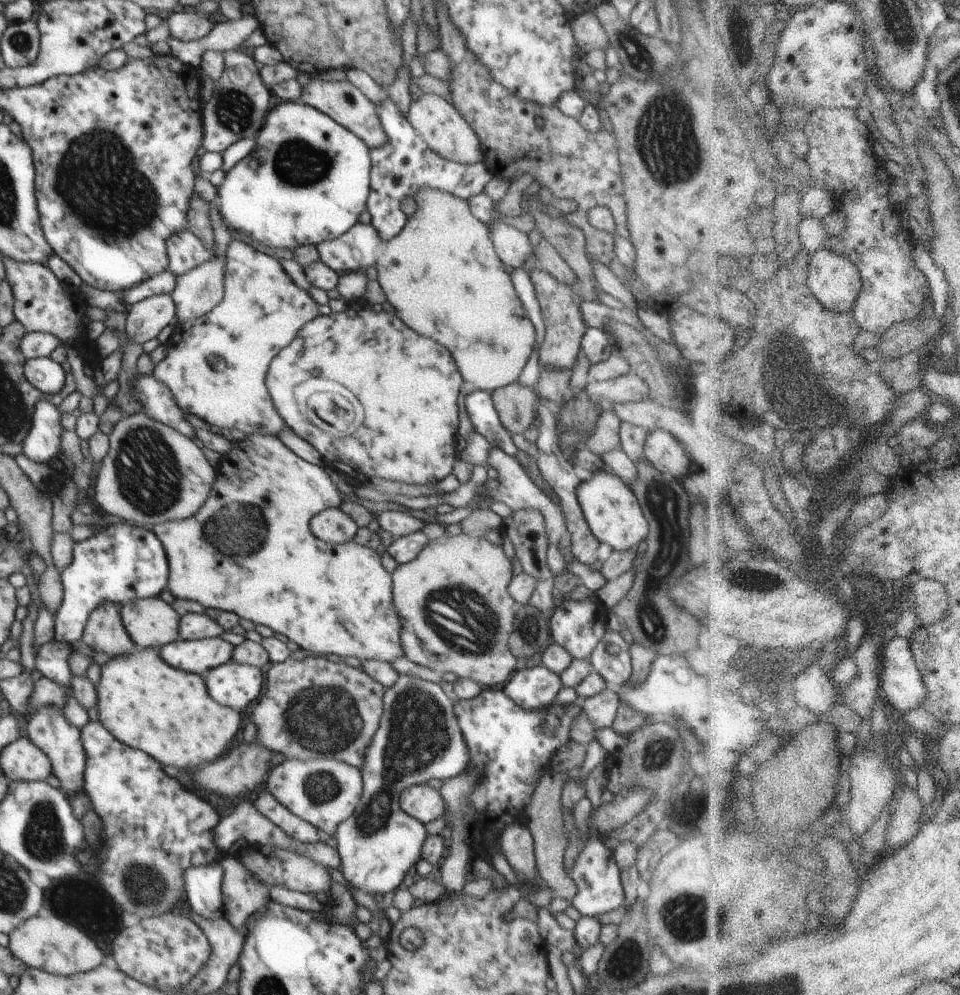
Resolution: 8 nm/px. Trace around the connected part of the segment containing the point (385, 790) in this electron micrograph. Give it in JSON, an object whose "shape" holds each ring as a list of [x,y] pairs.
{"shape":[[[399,673],[398,679],[383,696],[383,713],[378,730],[365,750],[363,765],[359,768],[363,776],[363,795],[354,814],[340,823],[335,834],[342,874],[349,884],[348,891],[367,888],[371,894],[380,896],[398,890],[403,886],[404,876],[413,873],[428,832],[424,823],[407,814],[400,806],[402,791],[410,785],[421,785],[428,780],[454,778],[466,771],[470,753],[459,722],[455,717],[455,702],[446,695],[439,683],[433,683],[412,675]]]}

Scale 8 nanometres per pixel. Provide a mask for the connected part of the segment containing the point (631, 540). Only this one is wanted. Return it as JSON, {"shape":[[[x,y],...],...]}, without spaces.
{"shape":[[[594,469],[592,478],[581,481],[575,493],[592,534],[600,543],[609,544],[614,551],[643,547],[649,533],[649,522],[633,490],[611,469]]]}

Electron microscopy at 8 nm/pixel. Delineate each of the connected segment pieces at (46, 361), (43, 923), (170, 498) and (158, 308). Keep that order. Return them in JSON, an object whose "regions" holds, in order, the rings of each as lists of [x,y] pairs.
{"regions":[[[[48,357],[26,360],[25,377],[45,395],[57,395],[69,387],[69,380],[62,365]]],[[[41,913],[26,919],[9,934],[8,948],[28,967],[69,977],[96,968],[107,957],[96,943],[77,927],[50,913]]],[[[140,411],[126,415],[114,425],[109,434],[109,451],[101,462],[100,470],[95,473],[93,488],[100,508],[107,512],[108,517],[116,516],[127,523],[150,528],[162,522],[179,521],[198,512],[211,495],[217,472],[190,437]]],[[[171,294],[150,296],[131,306],[126,316],[127,335],[134,342],[143,344],[156,338],[176,316],[175,302]]]]}

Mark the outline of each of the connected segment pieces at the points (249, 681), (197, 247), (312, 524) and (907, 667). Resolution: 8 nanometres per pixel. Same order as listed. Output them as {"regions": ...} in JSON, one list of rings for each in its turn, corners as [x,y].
{"regions":[[[[232,660],[211,668],[204,680],[208,694],[216,702],[239,712],[243,712],[252,700],[258,698],[264,684],[261,669]]],[[[192,232],[174,233],[166,241],[169,256],[168,270],[175,276],[186,274],[202,263],[216,257],[216,243],[214,250],[207,250],[200,239]]],[[[339,506],[328,507],[309,522],[310,532],[332,546],[352,541],[359,527]]],[[[896,636],[891,640],[885,648],[883,665],[882,692],[893,710],[906,717],[908,712],[924,708],[928,690],[910,639]]]]}

